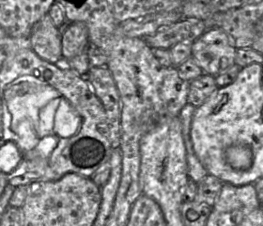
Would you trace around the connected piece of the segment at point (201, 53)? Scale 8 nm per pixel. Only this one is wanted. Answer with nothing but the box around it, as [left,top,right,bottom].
[192,27,236,76]

